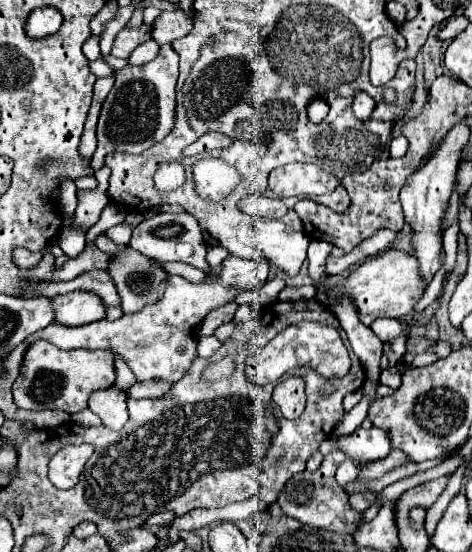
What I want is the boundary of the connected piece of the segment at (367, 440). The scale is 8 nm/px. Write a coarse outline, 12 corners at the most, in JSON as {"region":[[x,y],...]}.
{"region":[[373,426],[341,440],[327,438],[319,452],[341,450],[355,466],[383,460],[391,446]]}

